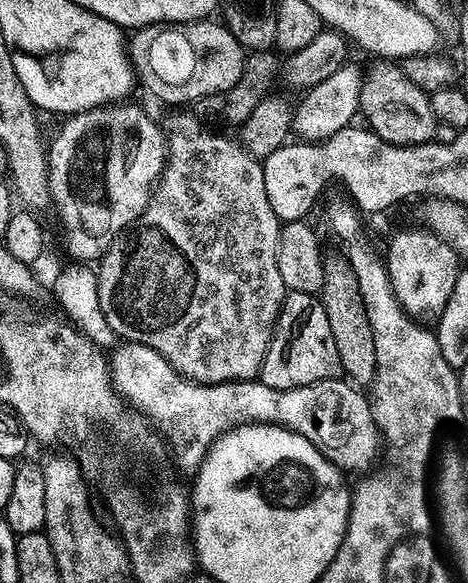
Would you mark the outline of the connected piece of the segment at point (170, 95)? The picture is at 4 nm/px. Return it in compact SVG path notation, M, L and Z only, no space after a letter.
M200 19L198 21L188 21L186 23L167 23L162 27L156 28L155 33L152 35L148 41L139 41L135 45L135 57L139 60L139 71L137 67L137 73L143 76L143 85L152 93L155 97L160 97L163 101L168 101L171 107L183 107L186 101L191 101L191 103L198 103L203 97L208 97L209 95L217 95L218 93L227 95L230 94L229 91L242 79L243 73L245 77L245 65L243 69L243 56L245 56L245 50L242 45L237 43L237 39L233 39L231 32L227 30L226 25L220 23L218 20L211 21L215 19Z

